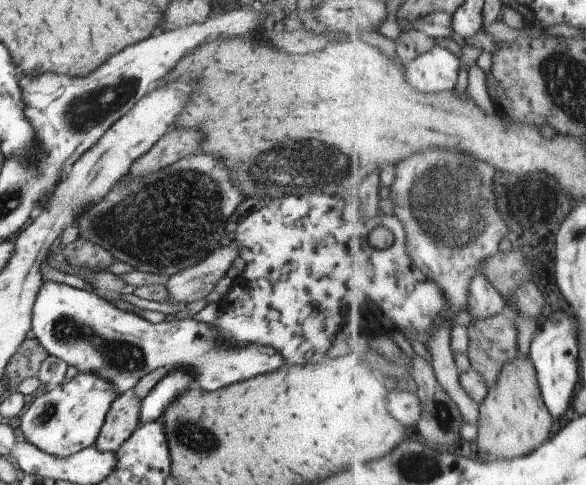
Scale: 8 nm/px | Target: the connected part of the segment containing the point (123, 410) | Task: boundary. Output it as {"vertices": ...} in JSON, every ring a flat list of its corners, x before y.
{"vertices":[[133,389,127,390,120,396,117,396,109,408,105,421,101,426,99,437,94,445,99,451,114,452,119,449,134,434,134,431,139,427,140,411,142,399,139,399]]}

